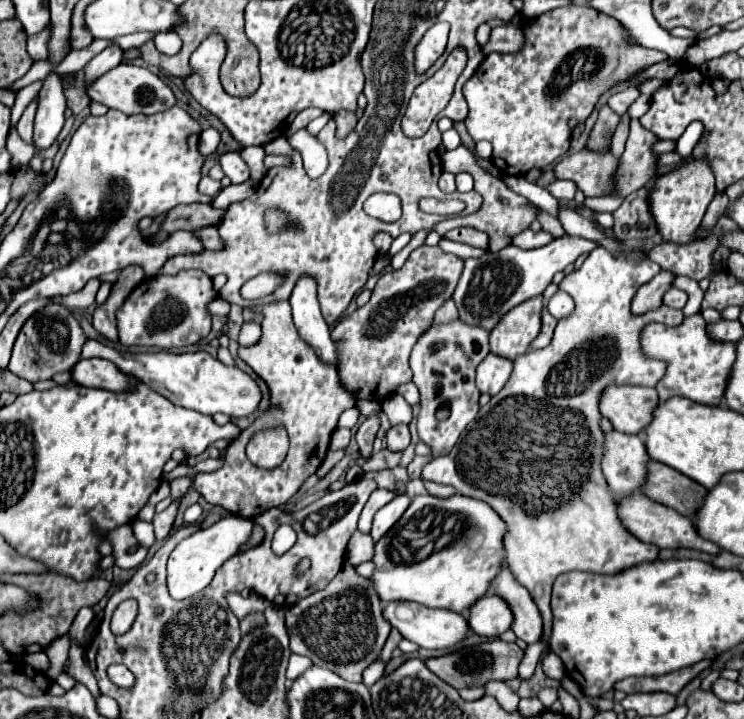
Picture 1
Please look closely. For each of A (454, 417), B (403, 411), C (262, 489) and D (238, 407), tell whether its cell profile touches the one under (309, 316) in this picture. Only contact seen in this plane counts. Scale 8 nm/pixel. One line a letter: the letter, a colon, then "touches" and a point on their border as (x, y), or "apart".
A: apart
B: apart
C: touches (303, 339)
D: apart

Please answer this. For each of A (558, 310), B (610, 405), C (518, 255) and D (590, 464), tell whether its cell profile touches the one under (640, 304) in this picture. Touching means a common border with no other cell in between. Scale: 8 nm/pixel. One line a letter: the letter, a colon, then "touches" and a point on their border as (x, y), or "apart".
A: apart
B: apart
C: apart
D: touches (636, 292)

